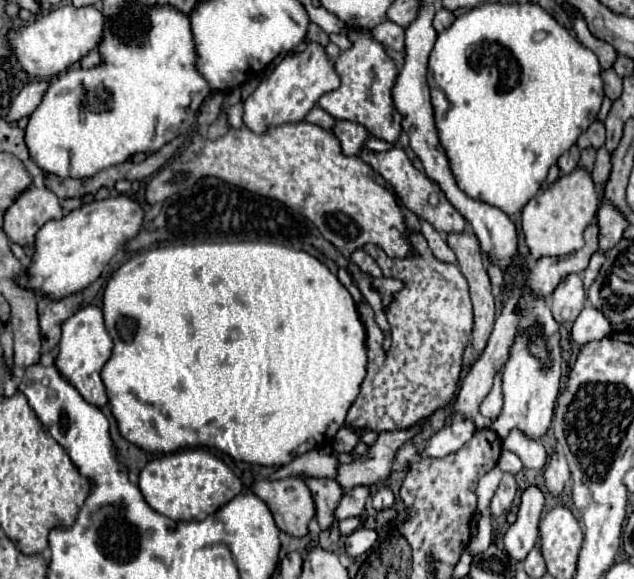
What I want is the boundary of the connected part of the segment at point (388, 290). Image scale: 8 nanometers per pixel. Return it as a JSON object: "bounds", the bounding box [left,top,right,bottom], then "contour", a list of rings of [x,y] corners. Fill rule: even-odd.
{"bounds":[372,278,404,306],"contour":[[[380,278],[380,280],[374,280],[372,282],[372,288],[376,288],[376,290],[382,292],[384,306],[386,306],[386,300],[390,298],[390,294],[402,290],[402,286],[404,286],[404,282],[402,280],[396,280],[396,278]]]}

